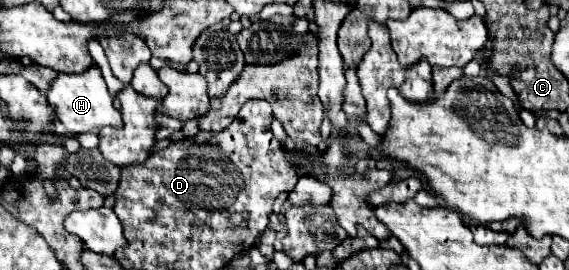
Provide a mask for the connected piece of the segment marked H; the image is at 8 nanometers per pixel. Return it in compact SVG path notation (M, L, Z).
M89 67L83 73L57 73L47 91L47 101L55 109L59 121L75 133L85 133L105 125L121 125L121 113L113 107L113 97L97 67Z

